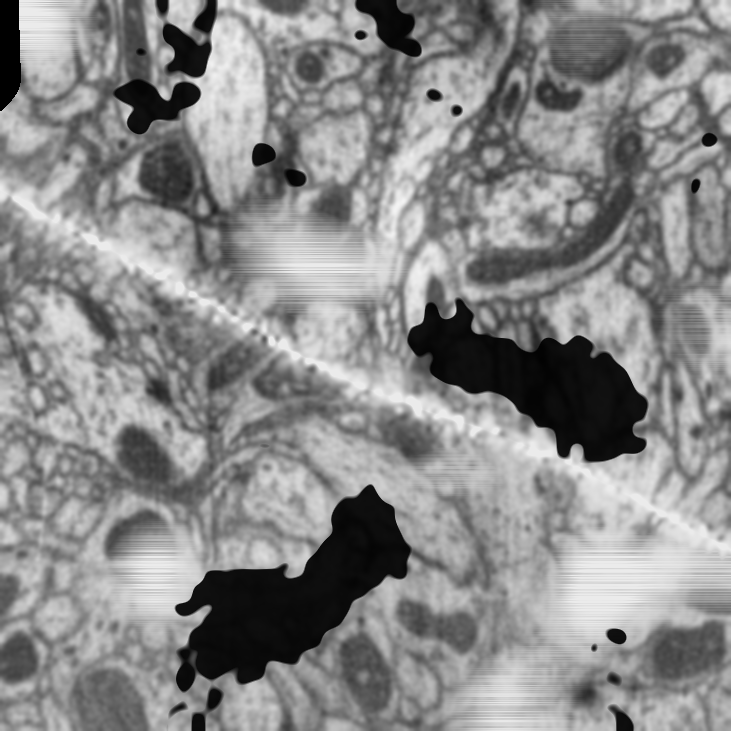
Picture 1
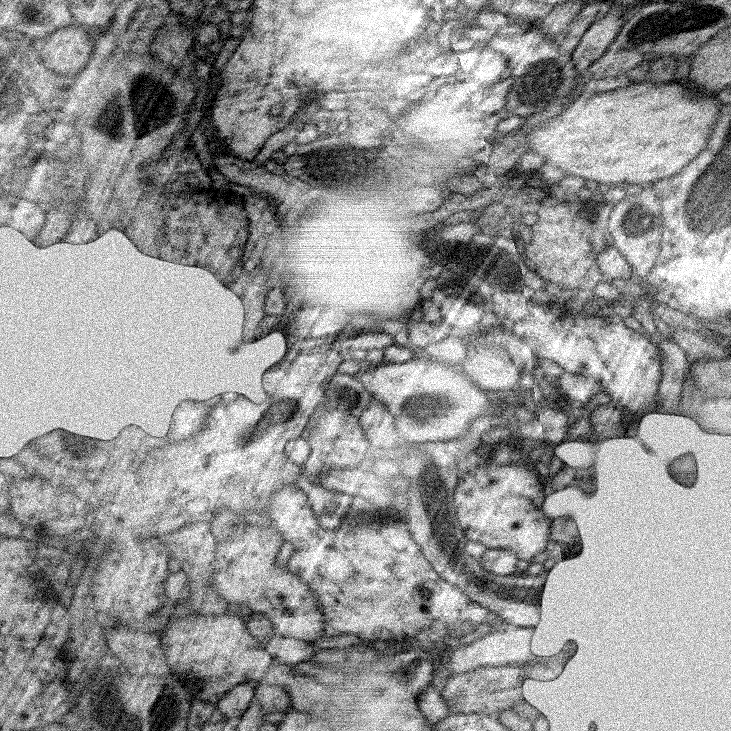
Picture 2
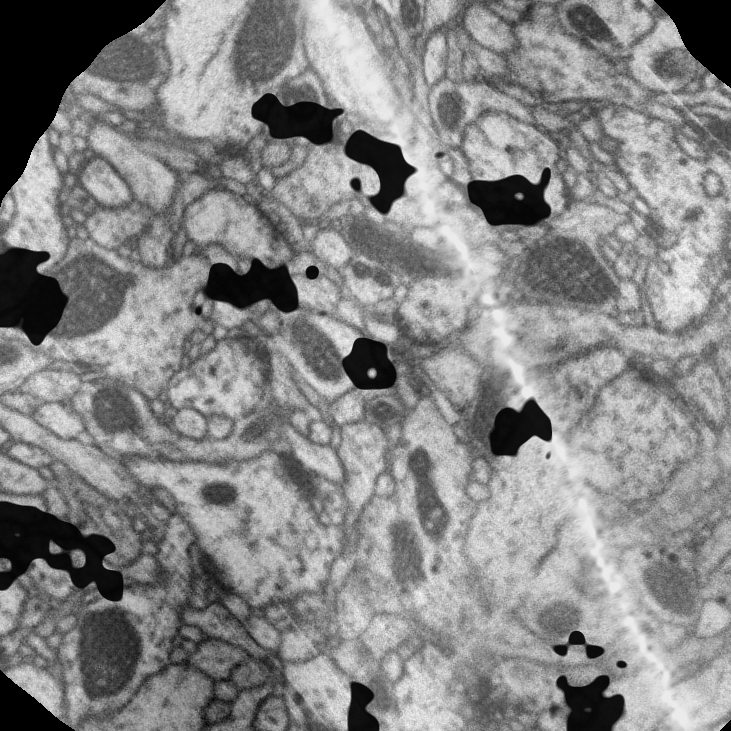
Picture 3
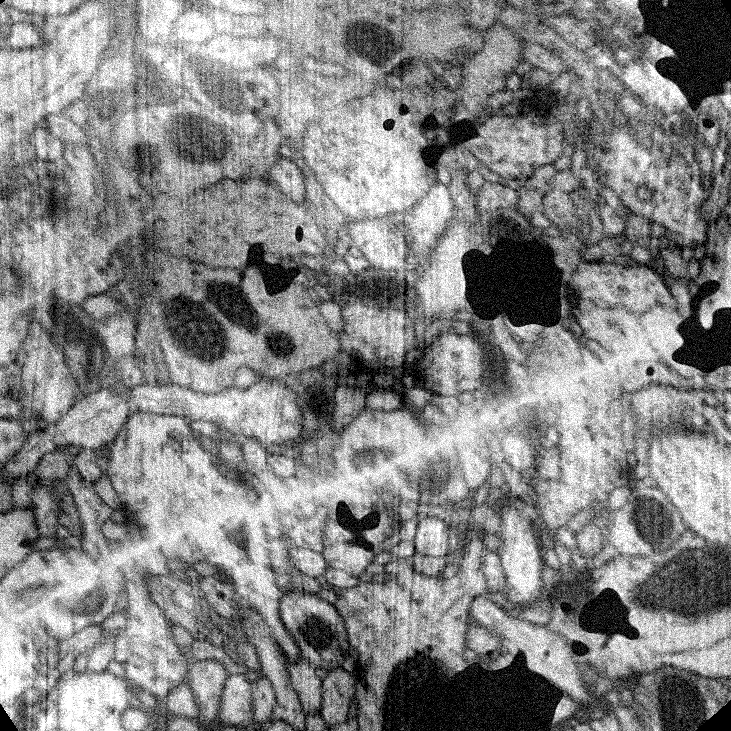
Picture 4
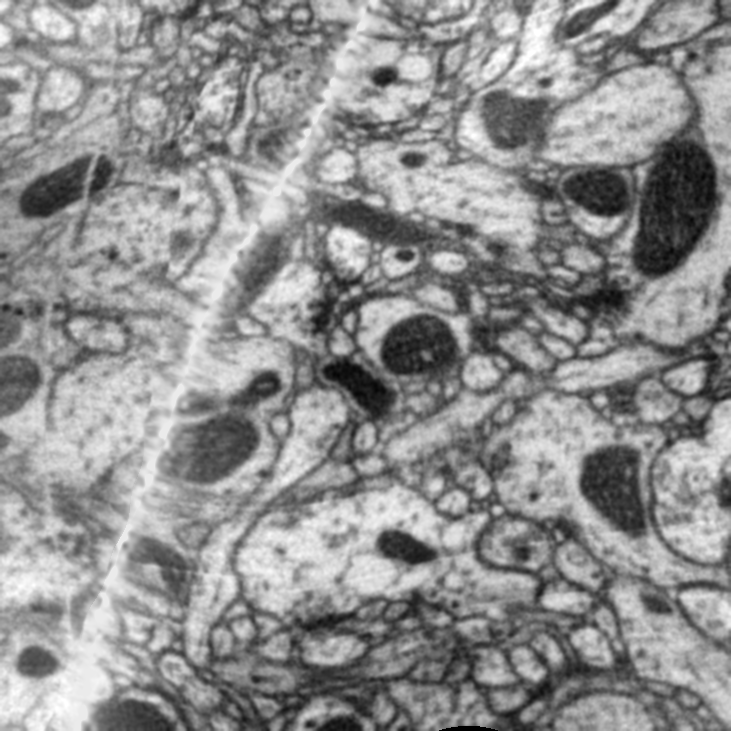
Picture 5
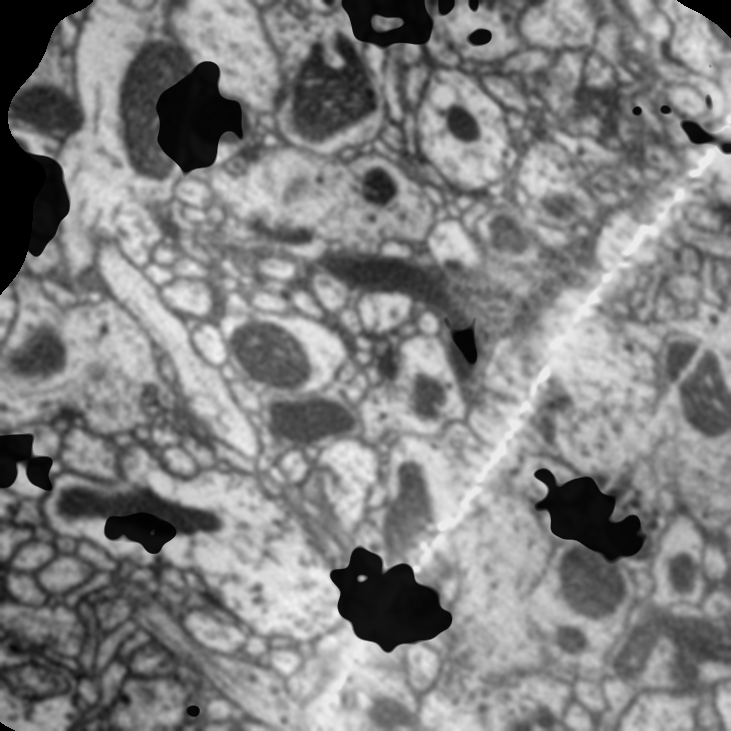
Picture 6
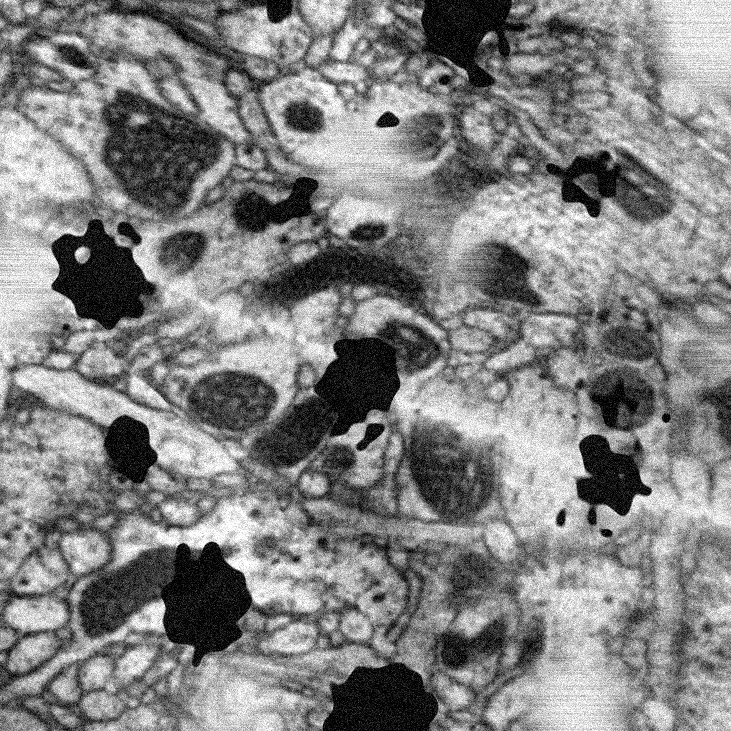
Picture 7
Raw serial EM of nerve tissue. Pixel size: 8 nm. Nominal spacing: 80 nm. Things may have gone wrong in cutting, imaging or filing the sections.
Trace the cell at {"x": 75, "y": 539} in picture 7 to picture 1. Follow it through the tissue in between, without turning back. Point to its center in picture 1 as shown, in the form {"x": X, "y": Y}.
{"x": 481, "y": 276}

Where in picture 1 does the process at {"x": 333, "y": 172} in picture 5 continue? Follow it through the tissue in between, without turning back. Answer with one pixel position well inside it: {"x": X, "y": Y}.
{"x": 260, "y": 293}

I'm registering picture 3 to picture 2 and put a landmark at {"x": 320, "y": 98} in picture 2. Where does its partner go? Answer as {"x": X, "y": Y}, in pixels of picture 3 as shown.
{"x": 639, "y": 234}

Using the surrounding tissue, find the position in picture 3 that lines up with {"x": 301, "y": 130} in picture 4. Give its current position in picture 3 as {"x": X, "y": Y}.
{"x": 644, "y": 508}

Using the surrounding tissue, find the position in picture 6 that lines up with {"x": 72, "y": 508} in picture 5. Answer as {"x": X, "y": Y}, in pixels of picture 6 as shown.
{"x": 468, "y": 652}

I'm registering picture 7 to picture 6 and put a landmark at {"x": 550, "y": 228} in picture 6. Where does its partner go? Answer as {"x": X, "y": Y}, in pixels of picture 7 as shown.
{"x": 418, "y": 158}

